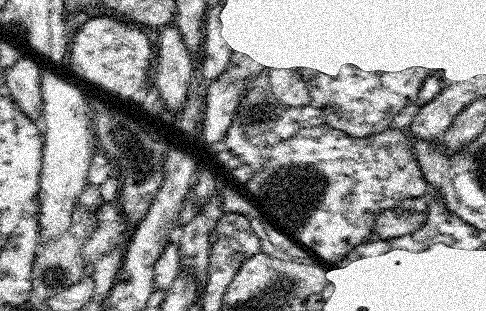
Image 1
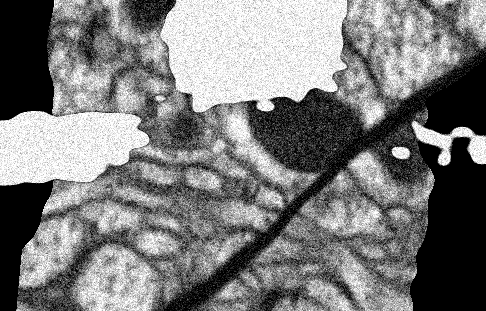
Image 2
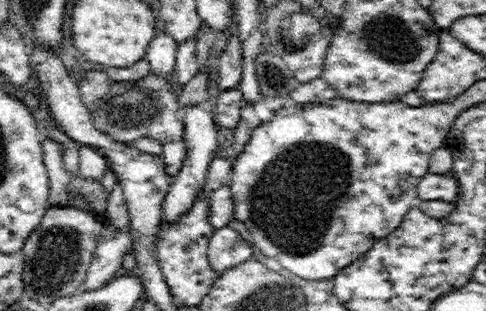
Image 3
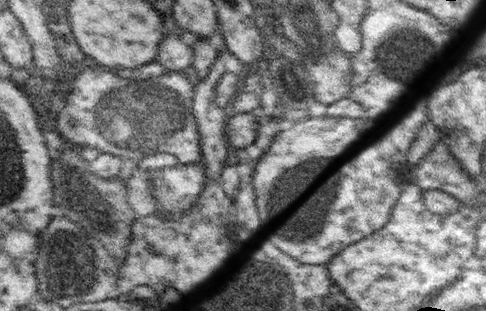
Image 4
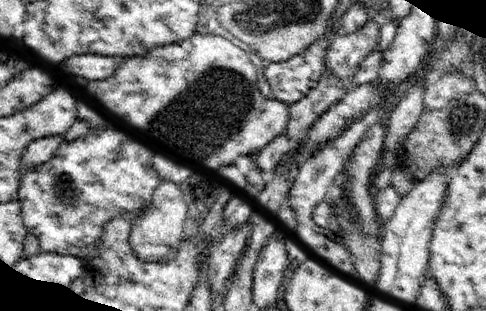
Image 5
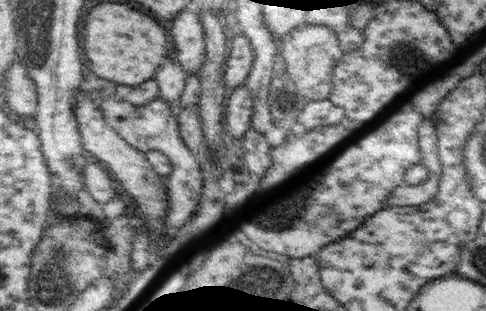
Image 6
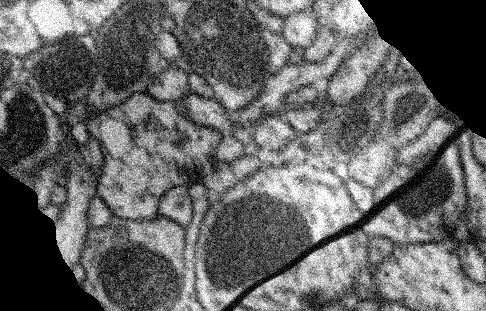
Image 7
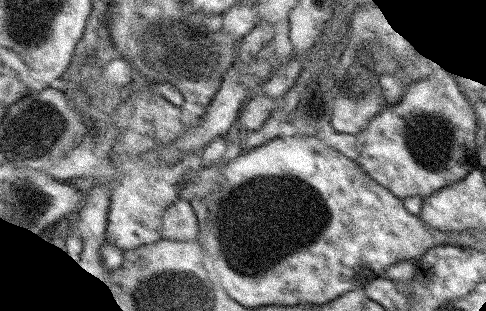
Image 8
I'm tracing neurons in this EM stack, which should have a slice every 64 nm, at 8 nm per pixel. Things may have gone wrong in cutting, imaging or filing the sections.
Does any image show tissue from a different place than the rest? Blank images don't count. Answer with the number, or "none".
none

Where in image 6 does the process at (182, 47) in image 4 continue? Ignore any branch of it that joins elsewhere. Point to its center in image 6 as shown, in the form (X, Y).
(173, 79)

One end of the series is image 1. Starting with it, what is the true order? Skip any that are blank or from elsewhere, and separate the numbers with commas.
1, 5, 6, 2, 3, 8, 4, 7

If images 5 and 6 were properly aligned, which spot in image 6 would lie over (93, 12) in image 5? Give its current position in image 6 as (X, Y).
(418, 244)

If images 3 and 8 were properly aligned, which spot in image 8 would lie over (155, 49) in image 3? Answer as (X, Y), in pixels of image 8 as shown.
(232, 18)

